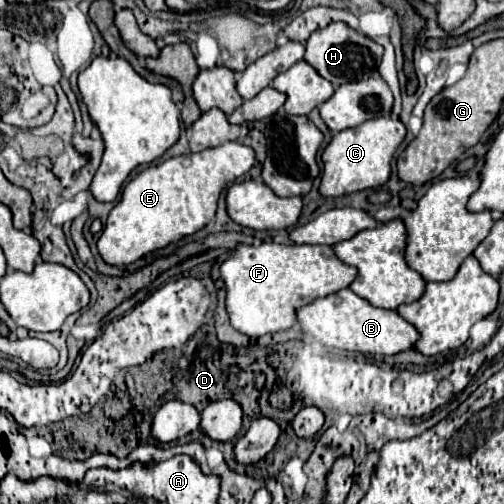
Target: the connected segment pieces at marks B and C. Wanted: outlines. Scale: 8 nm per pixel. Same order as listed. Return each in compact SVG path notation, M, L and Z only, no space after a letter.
M343 288L337 294L319 298L313 304L303 306L301 310L297 310L297 320L301 330L317 338L321 344L339 350L363 352L363 354L395 356L399 352L411 350L421 338L417 328L405 322L397 312L371 306L365 298L357 296L351 288Z
M373 118L357 128L341 130L323 150L323 178L319 192L325 198L337 198L367 188L383 186L391 174L391 158L399 144L405 140L405 126L401 120Z

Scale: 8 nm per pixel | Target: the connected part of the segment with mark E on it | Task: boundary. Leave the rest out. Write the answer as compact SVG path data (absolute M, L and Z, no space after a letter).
M225 142L199 154L175 156L163 164L149 166L125 186L121 200L111 210L97 242L101 258L111 266L127 266L149 252L203 230L215 218L221 190L247 174L253 164L253 148L239 142Z

